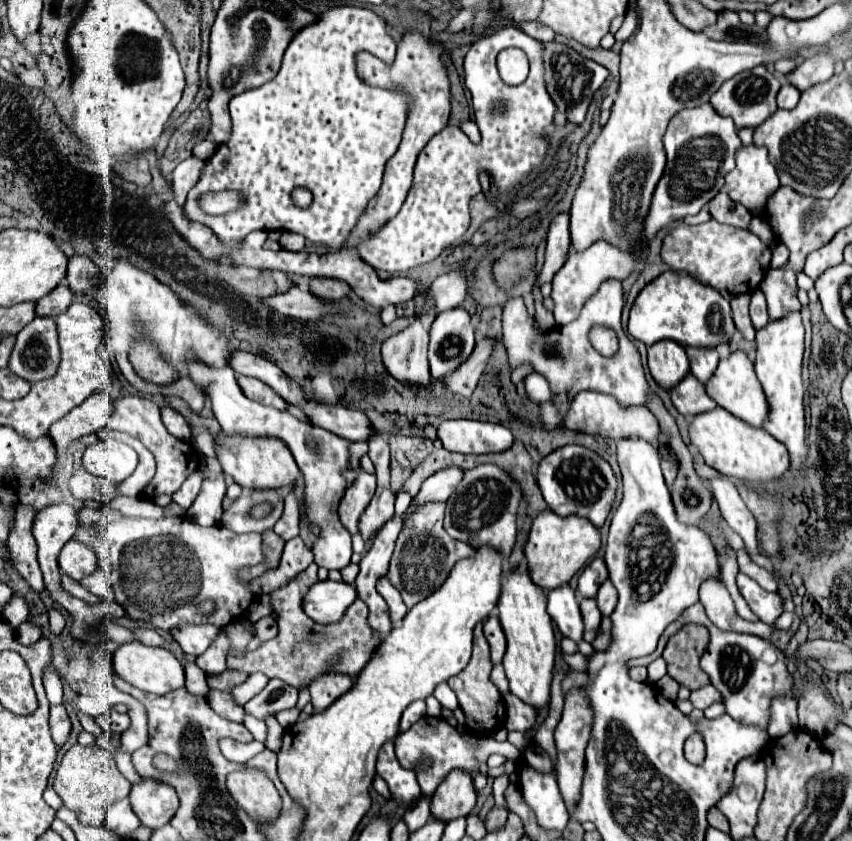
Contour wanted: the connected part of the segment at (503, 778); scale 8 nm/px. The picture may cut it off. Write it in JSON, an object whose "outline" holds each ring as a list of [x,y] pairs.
{"outline":[[[502,772],[500,776],[494,778],[494,798],[496,798],[498,806],[506,806],[506,802],[504,802],[504,790],[508,788],[508,784],[510,784],[510,780],[508,780],[506,772]]]}

